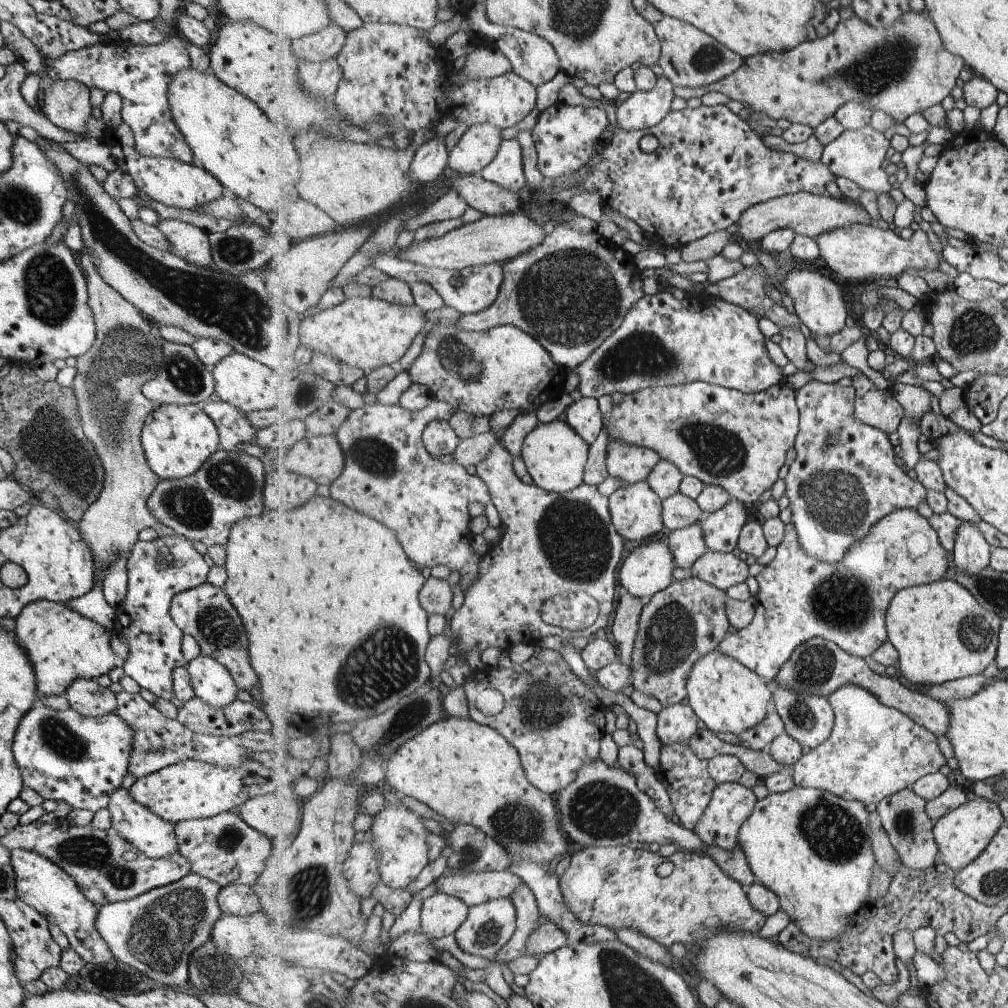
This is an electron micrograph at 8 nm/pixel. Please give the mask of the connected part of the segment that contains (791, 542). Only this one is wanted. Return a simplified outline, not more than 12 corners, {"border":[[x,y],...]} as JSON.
{"border":[[915,508],[839,564],[785,526],[719,652],[770,686],[823,638],[867,660],[899,592],[949,577]]}

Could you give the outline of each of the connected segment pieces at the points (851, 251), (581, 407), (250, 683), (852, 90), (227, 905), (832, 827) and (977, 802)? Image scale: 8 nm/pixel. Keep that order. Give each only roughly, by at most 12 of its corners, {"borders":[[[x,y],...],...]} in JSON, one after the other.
{"borders":[[[853,224],[815,240],[847,282],[939,270],[920,226]],[[594,397],[568,407],[566,421],[590,446],[604,430]],[[220,588],[175,594],[169,617],[239,691],[255,693],[241,620]],[[929,8],[858,15],[703,90],[815,129],[845,104],[899,125],[966,61]],[[251,887],[220,888],[221,915],[251,916],[261,906]],[[796,787],[739,834],[803,933],[837,940],[875,868],[859,800]],[[975,798],[934,826],[941,863],[961,872],[1004,826],[1002,810]]]}

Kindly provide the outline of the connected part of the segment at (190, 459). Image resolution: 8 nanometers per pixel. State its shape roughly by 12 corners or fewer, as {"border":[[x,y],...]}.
{"border":[[200,404],[157,405],[140,444],[158,480],[191,475],[218,450]]}

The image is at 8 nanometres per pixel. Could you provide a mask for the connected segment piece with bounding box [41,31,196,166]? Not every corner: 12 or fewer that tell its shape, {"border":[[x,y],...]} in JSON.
{"border":[[175,31],[41,56],[46,81],[121,97],[141,156],[196,161],[167,103],[190,67]]}

